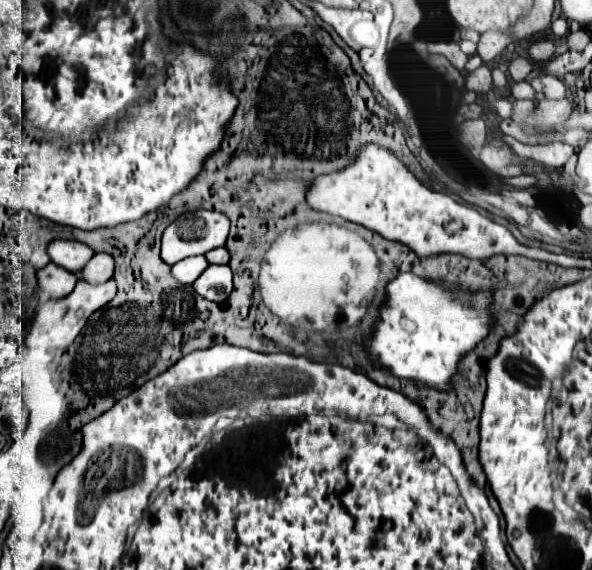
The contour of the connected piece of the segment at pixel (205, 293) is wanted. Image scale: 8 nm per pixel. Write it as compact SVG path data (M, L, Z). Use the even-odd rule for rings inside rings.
M208 266L194 282L196 294L212 302L224 302L232 292L232 272L228 266Z

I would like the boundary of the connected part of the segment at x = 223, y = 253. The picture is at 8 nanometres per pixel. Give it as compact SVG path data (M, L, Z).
M220 248L220 250L210 250L208 254L204 254L206 256L206 260L210 262L210 264L228 264L228 258L230 258L230 254L228 254L228 250L226 248Z

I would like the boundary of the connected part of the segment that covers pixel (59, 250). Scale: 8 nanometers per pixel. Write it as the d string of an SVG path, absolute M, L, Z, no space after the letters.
M54 240L48 244L46 252L54 264L74 274L78 274L82 266L94 256L94 252L86 244L76 240Z

